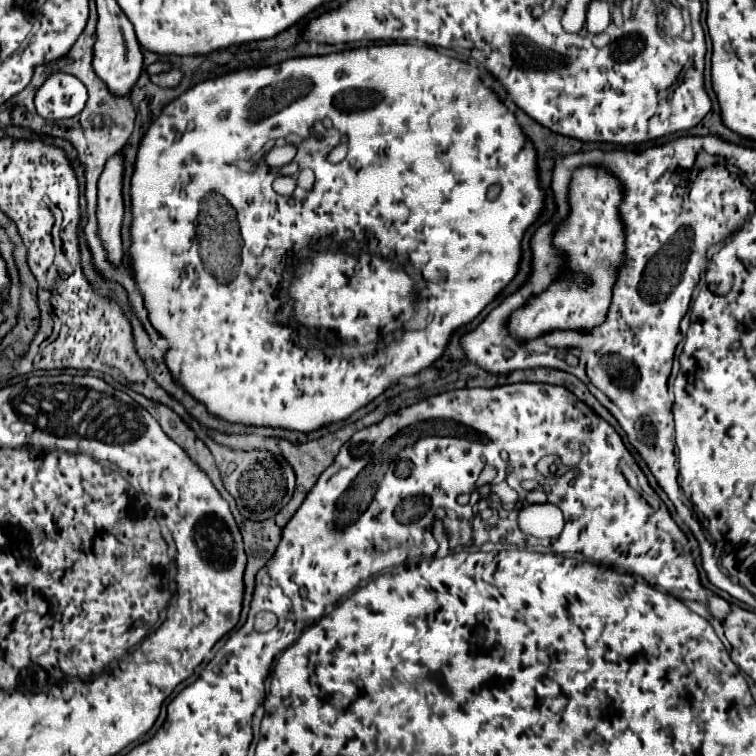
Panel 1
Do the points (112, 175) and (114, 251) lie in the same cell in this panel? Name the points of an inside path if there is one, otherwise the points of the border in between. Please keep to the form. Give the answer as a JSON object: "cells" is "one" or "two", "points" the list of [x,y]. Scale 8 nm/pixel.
{"cells":"one","points":[[112,204]]}

